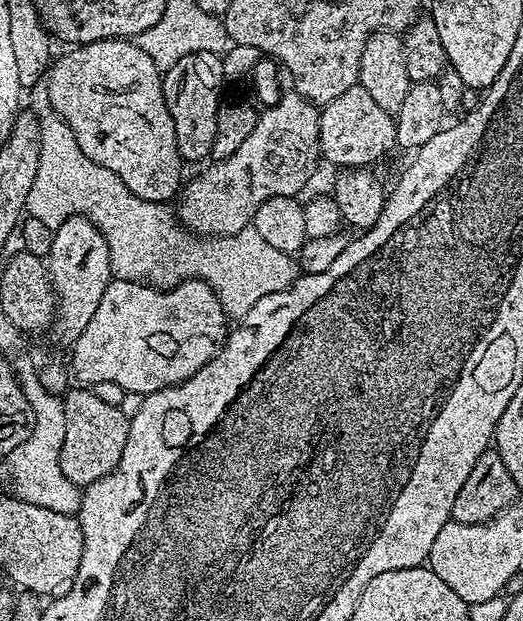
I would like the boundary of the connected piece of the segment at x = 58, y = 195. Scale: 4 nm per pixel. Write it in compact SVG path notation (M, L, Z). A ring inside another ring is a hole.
M42 80L28 90L29 111L40 124L40 168L36 168L36 180L32 184L32 192L28 192L25 213L29 217L56 228L64 224L64 220L82 214L102 233L104 240L108 240L110 273L114 278L144 282L159 288L179 286L182 282L198 278L213 288L227 315L234 320L245 318L256 300L264 300L264 296L272 296L272 292L287 290L299 277L300 270L295 259L280 252L280 248L272 248L272 244L265 242L260 232L252 228L242 230L239 234L203 236L182 225L173 205L140 200L140 196L133 194L128 184L116 176L116 172L88 160L88 156L80 152L80 144L76 144L76 136L72 136L72 128L68 128L66 121L52 106L48 88L49 81Z

